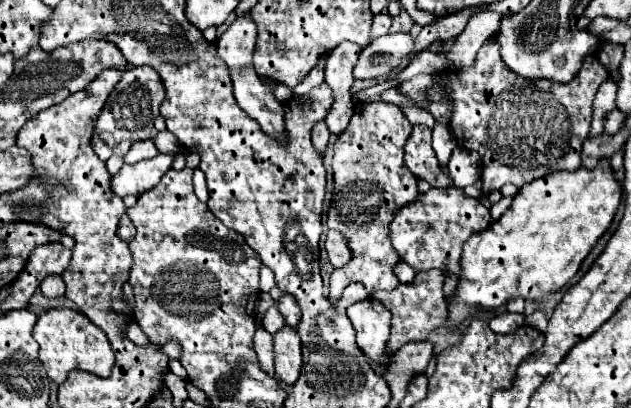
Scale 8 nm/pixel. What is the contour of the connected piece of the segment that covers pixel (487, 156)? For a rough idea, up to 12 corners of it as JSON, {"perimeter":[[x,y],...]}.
{"perimeter":[[492,36],[474,66],[398,86],[418,108],[444,84],[482,196],[580,168],[596,54],[568,82],[510,72]]}

